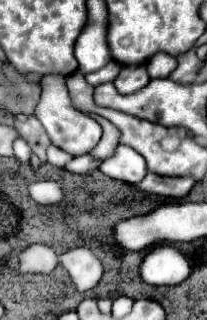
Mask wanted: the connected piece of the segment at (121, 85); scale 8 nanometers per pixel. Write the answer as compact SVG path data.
M132 64L126 66L126 70L122 70L116 78L114 78L114 86L120 94L130 94L136 88L144 88L150 82L150 76L146 72L144 64Z

